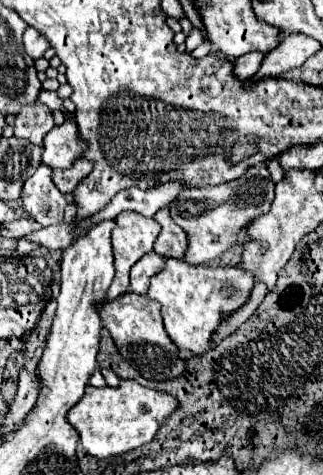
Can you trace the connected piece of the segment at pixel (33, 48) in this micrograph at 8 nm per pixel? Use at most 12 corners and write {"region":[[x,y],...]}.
{"region":[[32,27],[24,31],[24,47],[32,59],[40,59],[50,43]]}

